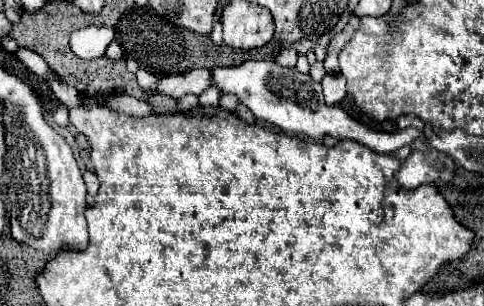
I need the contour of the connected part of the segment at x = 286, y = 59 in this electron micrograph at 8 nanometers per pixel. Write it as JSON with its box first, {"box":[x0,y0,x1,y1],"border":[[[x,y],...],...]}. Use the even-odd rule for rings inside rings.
{"box":[275,47,299,67],"border":[[[285,47],[285,49],[277,55],[275,61],[277,61],[279,65],[283,65],[283,67],[295,67],[297,57],[299,57],[299,55],[297,55],[297,51],[295,51],[293,47]]]}

